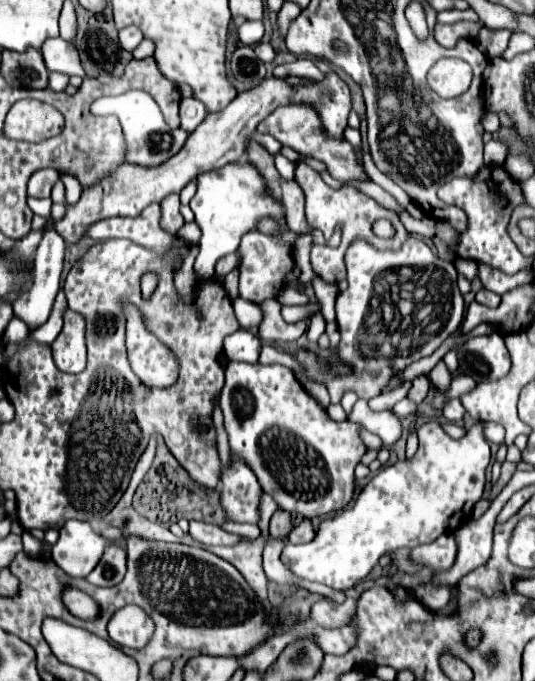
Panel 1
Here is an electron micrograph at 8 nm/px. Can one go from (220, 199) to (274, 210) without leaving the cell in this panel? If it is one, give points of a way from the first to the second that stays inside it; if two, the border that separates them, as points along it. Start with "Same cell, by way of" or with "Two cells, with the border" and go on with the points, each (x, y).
Same cell, by way of (247, 211)

